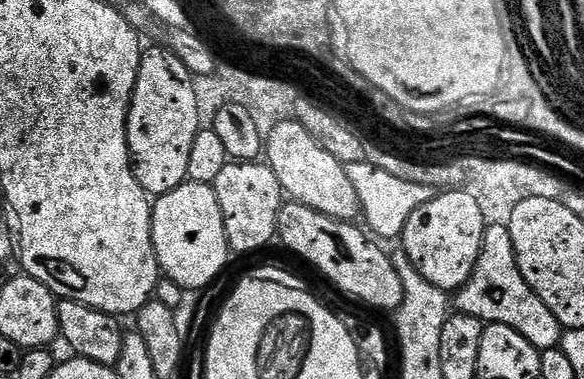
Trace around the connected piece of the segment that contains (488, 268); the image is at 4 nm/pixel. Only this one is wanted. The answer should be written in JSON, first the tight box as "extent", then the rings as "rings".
{"extent":[456,224,564,350],"rings":[[[505,224],[486,225],[480,258],[468,282],[458,289],[456,299],[457,311],[472,314],[486,324],[512,326],[512,330],[524,334],[524,338],[528,338],[528,342],[532,342],[532,346],[539,350],[561,345],[564,331],[562,323],[558,321],[556,314],[552,314],[552,310],[548,310],[548,306],[544,306],[532,286],[528,286],[518,265],[516,250],[512,246],[512,234]]]}

